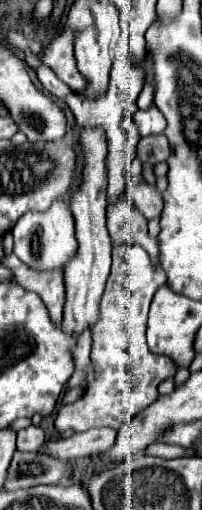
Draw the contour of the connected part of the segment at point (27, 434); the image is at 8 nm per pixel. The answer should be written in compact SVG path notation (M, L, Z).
M30 425L18 431L18 441L16 441L18 451L38 451L42 445L44 445L44 431L40 427Z

